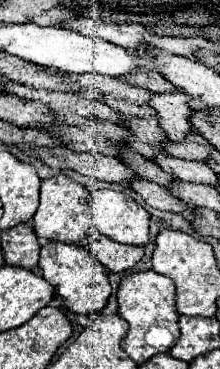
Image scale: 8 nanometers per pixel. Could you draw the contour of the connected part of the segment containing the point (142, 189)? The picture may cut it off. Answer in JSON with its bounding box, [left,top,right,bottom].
[128,178,190,214]

